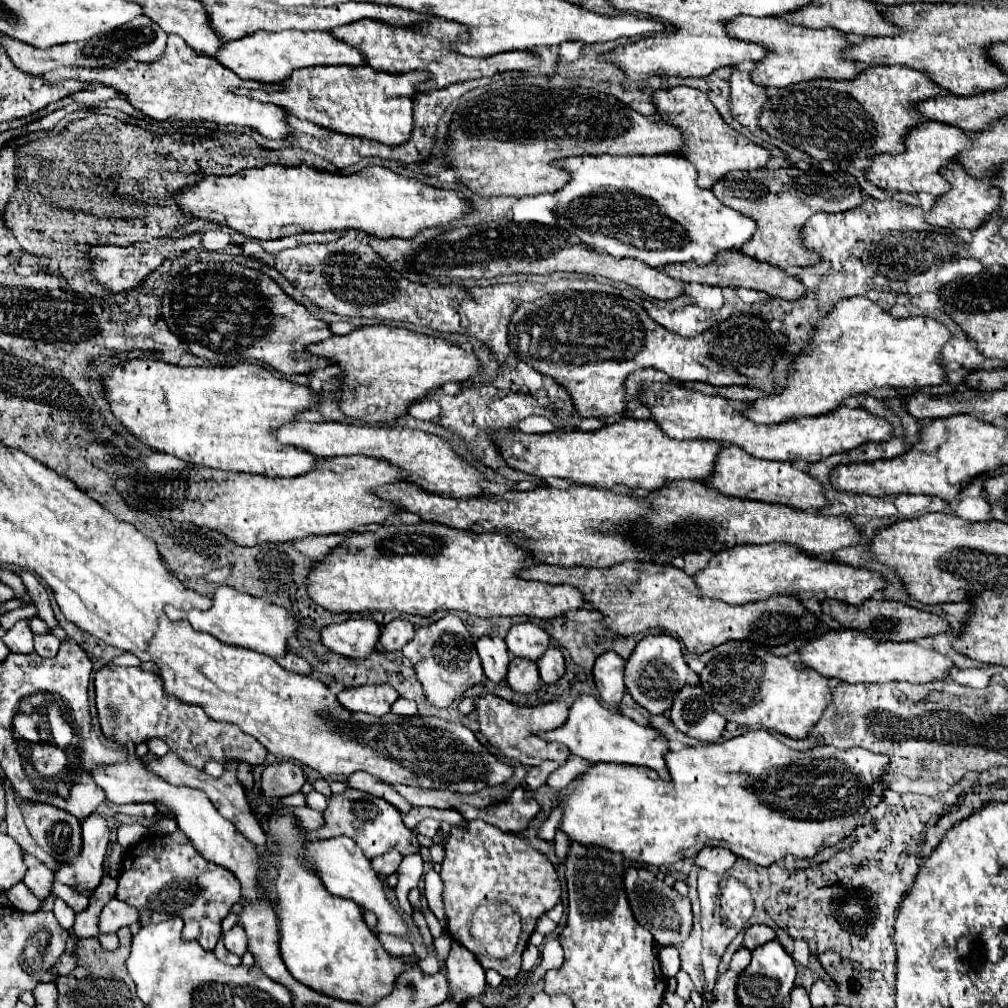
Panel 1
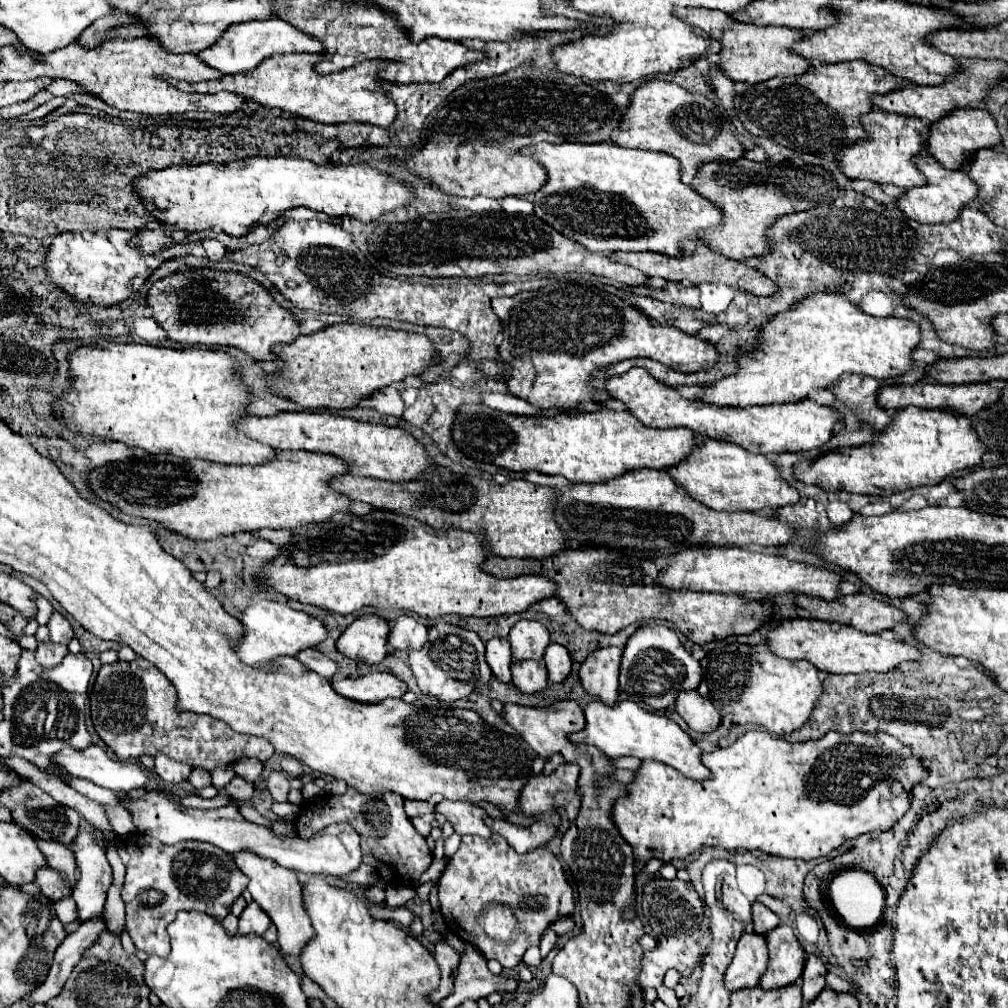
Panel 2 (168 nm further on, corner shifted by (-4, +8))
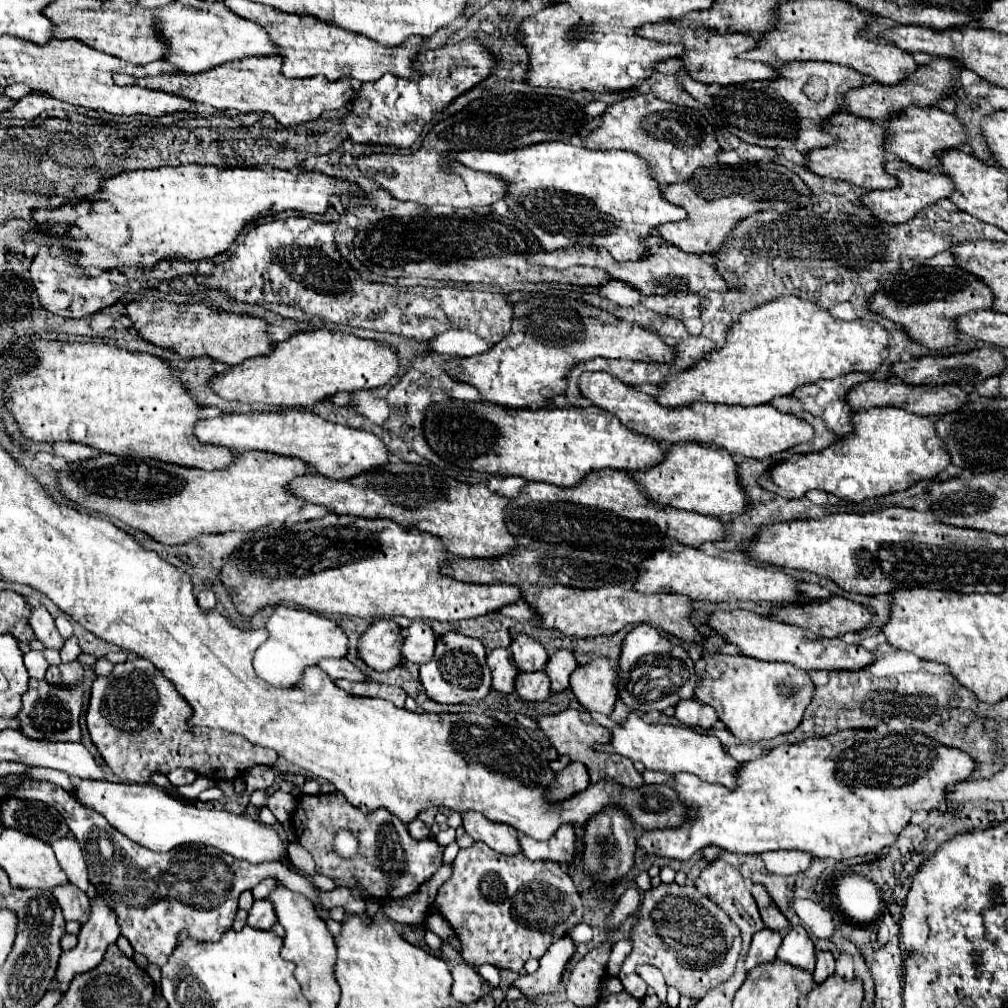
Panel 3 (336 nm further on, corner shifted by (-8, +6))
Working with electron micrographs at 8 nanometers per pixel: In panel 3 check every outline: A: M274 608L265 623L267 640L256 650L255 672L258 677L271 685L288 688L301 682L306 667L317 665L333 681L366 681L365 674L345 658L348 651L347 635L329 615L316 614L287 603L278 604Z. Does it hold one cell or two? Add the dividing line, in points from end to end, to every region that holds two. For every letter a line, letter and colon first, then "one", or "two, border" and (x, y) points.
A: two, border (344, 658), (323, 657), (317, 664)

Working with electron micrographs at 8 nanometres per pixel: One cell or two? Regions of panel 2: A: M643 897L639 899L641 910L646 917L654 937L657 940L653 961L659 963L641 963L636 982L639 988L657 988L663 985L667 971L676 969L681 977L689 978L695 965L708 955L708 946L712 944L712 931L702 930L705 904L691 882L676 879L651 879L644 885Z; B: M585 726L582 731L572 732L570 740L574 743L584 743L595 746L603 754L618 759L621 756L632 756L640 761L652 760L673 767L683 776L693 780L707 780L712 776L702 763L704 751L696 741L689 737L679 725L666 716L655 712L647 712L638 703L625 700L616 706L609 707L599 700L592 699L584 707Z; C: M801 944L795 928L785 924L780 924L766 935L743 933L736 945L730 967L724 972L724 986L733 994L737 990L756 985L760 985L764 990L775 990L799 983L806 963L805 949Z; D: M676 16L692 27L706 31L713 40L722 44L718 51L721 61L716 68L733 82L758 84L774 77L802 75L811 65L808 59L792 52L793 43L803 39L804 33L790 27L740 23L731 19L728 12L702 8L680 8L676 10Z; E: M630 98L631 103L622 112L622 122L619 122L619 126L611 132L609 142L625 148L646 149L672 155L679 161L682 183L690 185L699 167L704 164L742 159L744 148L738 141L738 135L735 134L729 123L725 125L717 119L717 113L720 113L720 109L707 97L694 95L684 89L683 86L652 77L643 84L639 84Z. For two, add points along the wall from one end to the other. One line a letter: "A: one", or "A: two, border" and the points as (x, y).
A: one
B: one
C: two, border (766, 935), (767, 966), (759, 979), (760, 984)
D: one
E: one

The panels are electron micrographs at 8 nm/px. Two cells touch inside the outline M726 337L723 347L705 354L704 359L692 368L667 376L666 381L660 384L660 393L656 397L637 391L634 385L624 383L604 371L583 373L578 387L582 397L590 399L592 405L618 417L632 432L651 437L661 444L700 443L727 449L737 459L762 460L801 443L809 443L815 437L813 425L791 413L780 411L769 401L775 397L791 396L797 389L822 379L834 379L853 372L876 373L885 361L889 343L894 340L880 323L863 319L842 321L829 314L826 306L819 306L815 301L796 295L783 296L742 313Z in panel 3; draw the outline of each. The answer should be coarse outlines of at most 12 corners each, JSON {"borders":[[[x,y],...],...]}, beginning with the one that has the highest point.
{"borders":[[[796,295],[737,318],[657,402],[767,404],[876,373],[894,338]],[[604,371],[582,397],[664,445],[768,459],[815,437],[770,403],[665,407]]]}

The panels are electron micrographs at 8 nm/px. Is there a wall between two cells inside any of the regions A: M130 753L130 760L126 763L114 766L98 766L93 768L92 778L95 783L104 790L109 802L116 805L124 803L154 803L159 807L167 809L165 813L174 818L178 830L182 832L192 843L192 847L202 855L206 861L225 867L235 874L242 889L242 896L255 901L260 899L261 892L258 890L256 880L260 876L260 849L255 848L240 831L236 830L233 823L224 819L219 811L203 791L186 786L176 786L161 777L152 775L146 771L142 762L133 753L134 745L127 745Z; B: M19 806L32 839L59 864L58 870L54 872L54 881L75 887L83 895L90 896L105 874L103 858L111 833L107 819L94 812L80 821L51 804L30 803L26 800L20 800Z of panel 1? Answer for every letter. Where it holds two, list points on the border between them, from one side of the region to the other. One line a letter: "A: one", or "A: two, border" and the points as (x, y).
A: one
B: two, border (81, 821), (82, 844), (80, 850), (74, 858), (59, 865)

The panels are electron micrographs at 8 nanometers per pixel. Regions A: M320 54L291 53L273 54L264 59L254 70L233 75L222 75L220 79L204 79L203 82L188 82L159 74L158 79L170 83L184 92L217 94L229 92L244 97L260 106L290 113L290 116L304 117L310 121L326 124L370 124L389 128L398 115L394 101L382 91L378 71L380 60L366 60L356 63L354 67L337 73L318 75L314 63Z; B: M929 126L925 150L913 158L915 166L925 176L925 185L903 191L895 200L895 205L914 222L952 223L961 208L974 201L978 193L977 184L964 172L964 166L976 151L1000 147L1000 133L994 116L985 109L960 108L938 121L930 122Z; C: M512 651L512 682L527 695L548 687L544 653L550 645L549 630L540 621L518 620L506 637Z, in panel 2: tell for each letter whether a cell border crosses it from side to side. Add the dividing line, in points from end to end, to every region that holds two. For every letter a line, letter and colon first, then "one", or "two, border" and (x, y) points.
A: one
B: two, border (924, 150), (943, 167), (962, 169)
C: two, border (543, 660), (528, 659), (512, 662)

